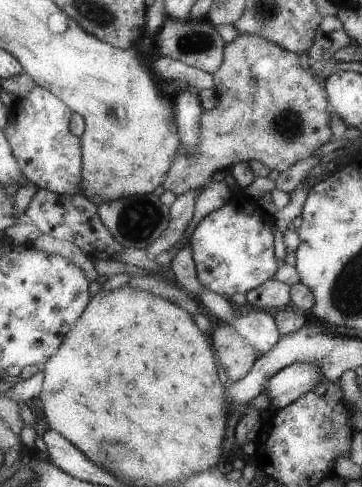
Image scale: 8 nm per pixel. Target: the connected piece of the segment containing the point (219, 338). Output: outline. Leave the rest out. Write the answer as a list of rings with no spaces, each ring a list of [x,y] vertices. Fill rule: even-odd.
[[[233,326],[217,328],[212,340],[219,362],[233,383],[245,378],[251,372],[258,359],[257,352]]]

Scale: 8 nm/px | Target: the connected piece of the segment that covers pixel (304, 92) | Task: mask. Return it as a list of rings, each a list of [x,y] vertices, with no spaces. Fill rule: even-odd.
[[[240,34],[226,44],[223,66],[213,74],[219,93],[215,108],[201,116],[201,144],[195,152],[179,142],[177,156],[162,187],[175,195],[187,194],[211,181],[218,170],[231,170],[239,162],[259,160],[278,173],[313,156],[331,140],[330,96],[323,82],[301,66],[301,58],[262,36]]]

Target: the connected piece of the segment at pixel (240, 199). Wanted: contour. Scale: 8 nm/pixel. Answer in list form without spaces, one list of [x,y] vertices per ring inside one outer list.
[[[244,194],[232,195],[220,208],[209,212],[196,226],[189,238],[201,284],[208,291],[229,298],[235,294],[246,295],[253,288],[271,280],[279,270],[279,260],[277,260],[275,248],[275,223],[275,215],[265,212],[255,200]]]

